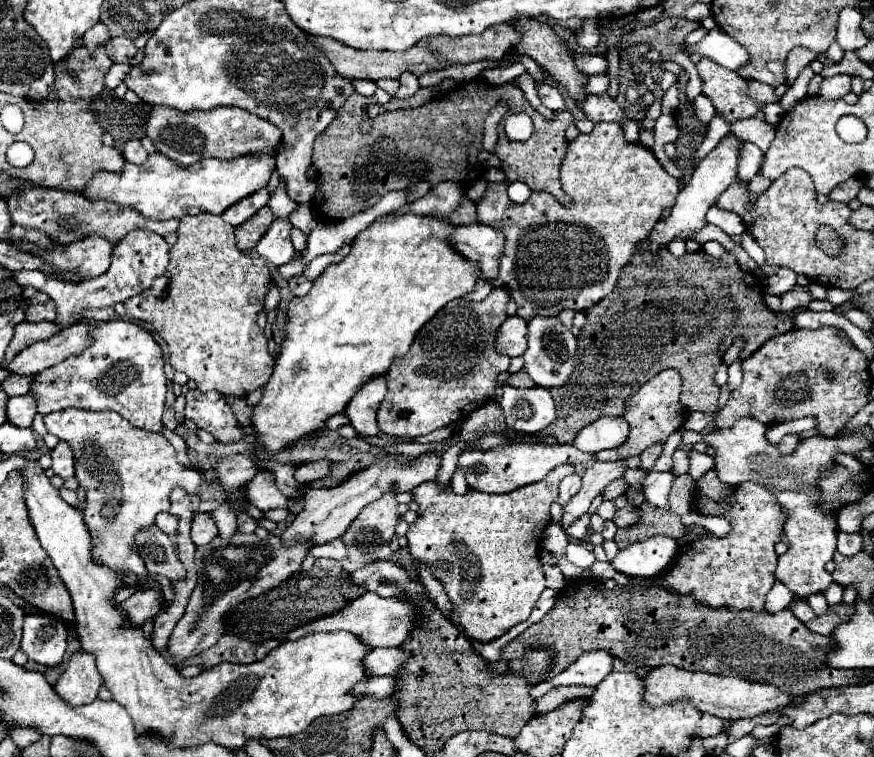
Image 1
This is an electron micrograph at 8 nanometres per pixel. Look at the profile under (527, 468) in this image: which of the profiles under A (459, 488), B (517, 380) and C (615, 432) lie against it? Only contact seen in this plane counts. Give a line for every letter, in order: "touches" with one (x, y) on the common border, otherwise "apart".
A: touches (464, 476)
B: apart
C: touches (582, 450)

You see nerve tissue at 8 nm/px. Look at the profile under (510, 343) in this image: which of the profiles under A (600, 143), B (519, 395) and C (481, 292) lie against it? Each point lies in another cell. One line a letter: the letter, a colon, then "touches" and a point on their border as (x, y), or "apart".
A: touches (522, 317)
B: apart
C: apart

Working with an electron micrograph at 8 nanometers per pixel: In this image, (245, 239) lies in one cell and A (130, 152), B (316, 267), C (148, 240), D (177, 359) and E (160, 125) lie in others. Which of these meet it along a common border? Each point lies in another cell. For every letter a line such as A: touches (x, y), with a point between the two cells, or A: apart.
A: apart
B: apart
C: apart
D: touches (236, 243)
E: apart

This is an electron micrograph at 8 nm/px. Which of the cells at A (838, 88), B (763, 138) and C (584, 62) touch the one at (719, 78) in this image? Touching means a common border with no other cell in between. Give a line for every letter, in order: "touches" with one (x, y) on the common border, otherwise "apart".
A: apart
B: touches (742, 118)
C: apart

